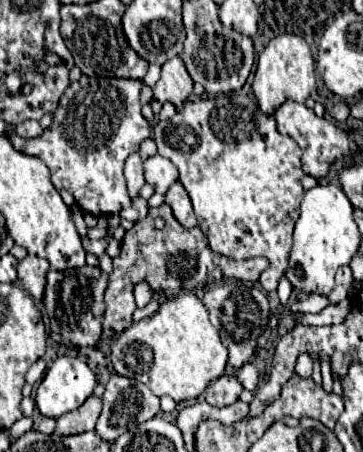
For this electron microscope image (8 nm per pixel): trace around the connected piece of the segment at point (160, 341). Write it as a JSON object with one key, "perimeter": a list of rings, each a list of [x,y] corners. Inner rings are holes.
{"perimeter":[[[181,290],[171,300],[163,302],[153,316],[131,324],[119,336],[115,336],[109,346],[109,358],[115,374],[135,378],[153,394],[167,394],[175,402],[181,402],[201,396],[209,382],[223,376],[227,348],[223,346],[215,326],[211,326],[203,302],[193,290]],[[143,344],[153,350],[153,360],[139,360],[139,346]]]}

